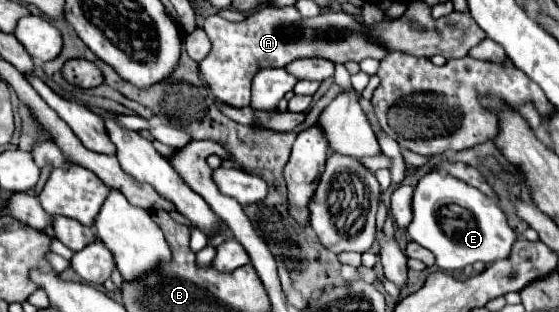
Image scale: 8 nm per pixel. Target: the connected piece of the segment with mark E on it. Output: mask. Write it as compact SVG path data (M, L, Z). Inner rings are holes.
M441 171L419 179L413 195L413 221L407 227L407 233L415 243L435 255L435 265L443 271L463 269L475 261L489 265L497 259L507 259L517 241L517 233L509 227L505 213L497 205L491 205L487 195ZM449 205L459 205L467 215L441 213L441 209L447 209Z

